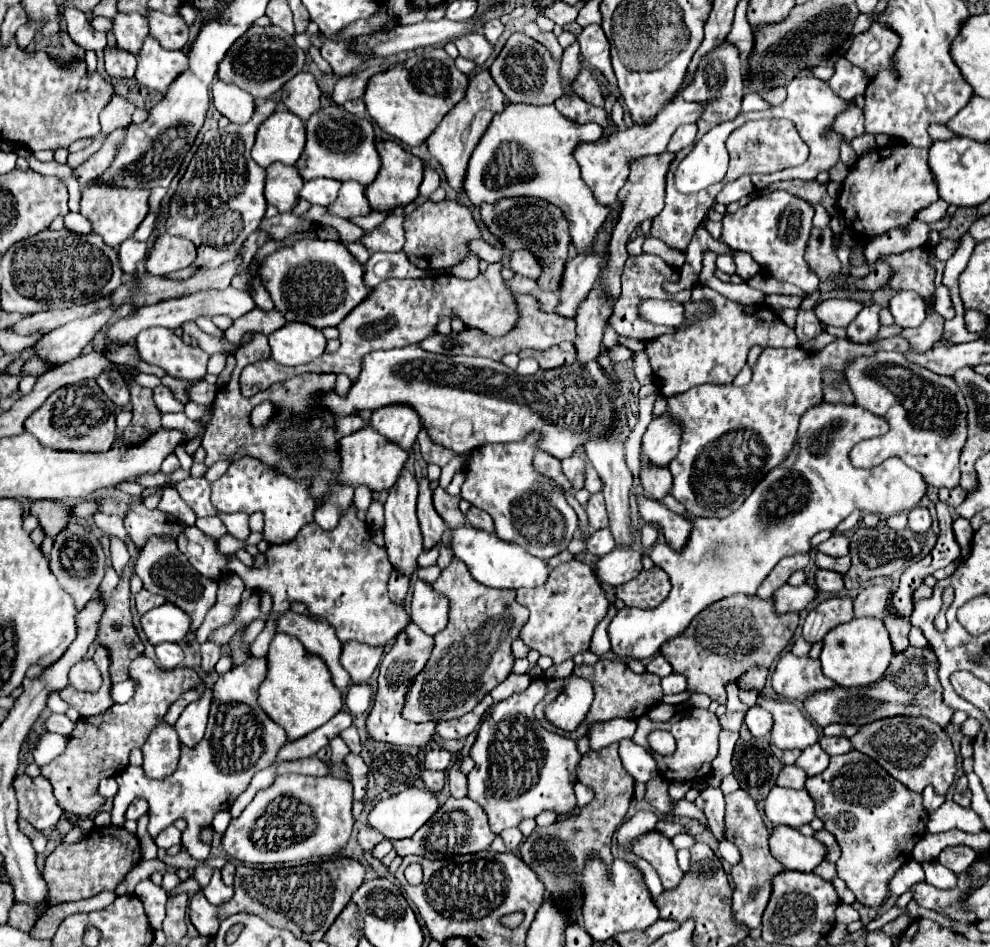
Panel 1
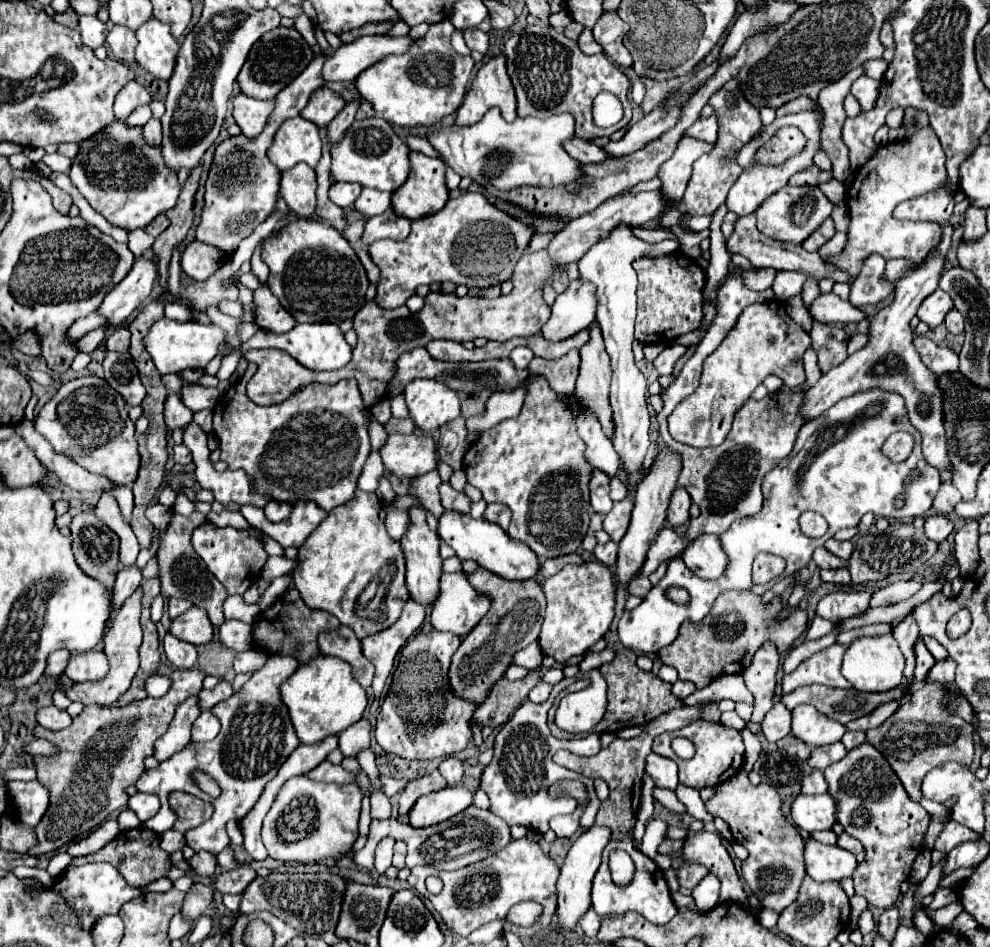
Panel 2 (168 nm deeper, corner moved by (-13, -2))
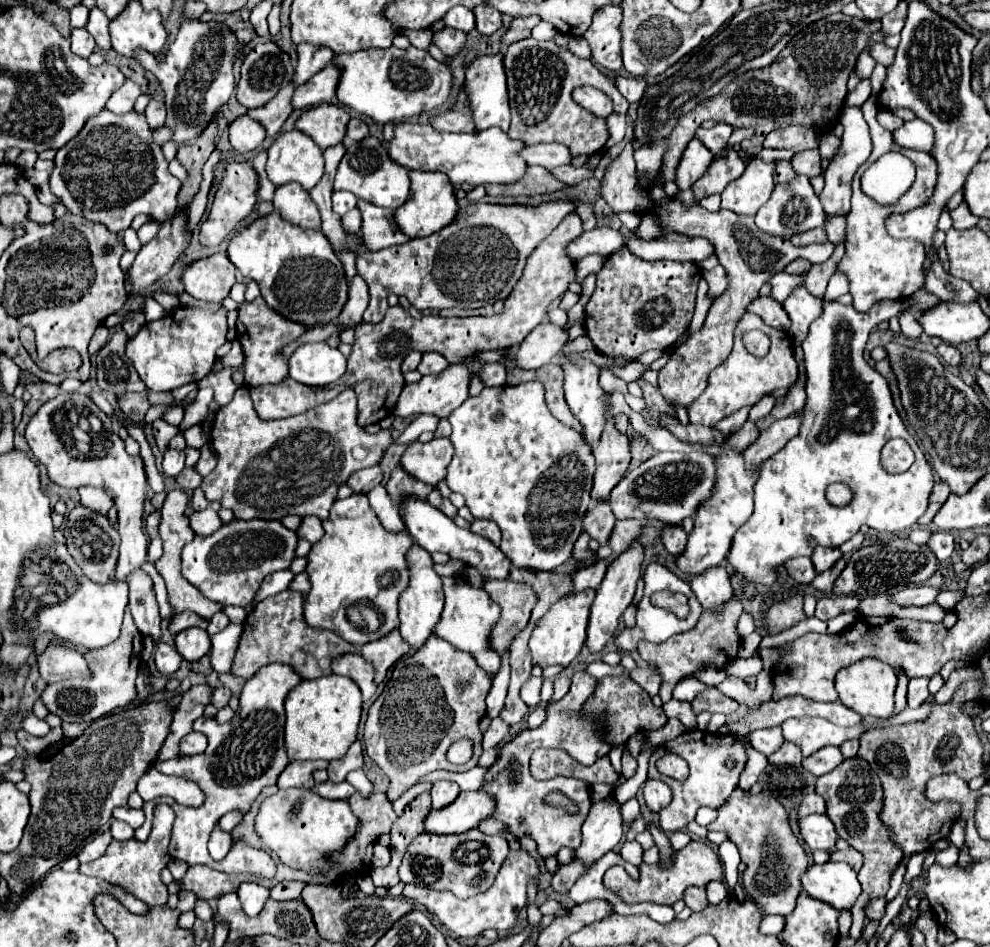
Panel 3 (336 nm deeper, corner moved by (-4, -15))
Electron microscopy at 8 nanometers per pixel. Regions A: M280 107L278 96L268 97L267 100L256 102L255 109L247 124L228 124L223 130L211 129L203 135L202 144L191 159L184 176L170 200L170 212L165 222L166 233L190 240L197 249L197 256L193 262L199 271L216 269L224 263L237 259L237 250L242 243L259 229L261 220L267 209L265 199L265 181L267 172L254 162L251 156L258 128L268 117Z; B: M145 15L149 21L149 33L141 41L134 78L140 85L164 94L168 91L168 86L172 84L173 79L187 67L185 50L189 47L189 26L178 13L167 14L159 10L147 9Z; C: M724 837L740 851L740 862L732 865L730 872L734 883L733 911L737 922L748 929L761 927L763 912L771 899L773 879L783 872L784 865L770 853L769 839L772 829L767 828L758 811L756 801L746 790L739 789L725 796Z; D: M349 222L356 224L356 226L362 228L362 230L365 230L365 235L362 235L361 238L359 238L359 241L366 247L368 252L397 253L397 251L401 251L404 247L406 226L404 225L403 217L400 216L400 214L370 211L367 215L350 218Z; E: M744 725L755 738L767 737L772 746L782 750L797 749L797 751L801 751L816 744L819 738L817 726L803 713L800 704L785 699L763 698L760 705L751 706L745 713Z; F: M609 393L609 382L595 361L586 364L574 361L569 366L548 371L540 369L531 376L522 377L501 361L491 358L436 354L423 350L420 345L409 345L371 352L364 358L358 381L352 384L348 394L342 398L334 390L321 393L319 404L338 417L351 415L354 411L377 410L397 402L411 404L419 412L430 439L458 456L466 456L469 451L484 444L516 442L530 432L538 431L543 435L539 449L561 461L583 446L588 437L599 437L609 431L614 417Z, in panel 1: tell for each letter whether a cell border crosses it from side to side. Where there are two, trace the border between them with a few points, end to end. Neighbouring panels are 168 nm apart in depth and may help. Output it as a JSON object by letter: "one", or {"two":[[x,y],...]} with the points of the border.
{"A":"one","B":{"two":[[148,33],[167,49],[184,50]]},"C":"one","D":{"two":[[391,213],[387,214],[371,230],[365,232]]},"E":{"two":[[759,706],[763,707],[772,716],[772,727],[768,737]]},"F":"one"}

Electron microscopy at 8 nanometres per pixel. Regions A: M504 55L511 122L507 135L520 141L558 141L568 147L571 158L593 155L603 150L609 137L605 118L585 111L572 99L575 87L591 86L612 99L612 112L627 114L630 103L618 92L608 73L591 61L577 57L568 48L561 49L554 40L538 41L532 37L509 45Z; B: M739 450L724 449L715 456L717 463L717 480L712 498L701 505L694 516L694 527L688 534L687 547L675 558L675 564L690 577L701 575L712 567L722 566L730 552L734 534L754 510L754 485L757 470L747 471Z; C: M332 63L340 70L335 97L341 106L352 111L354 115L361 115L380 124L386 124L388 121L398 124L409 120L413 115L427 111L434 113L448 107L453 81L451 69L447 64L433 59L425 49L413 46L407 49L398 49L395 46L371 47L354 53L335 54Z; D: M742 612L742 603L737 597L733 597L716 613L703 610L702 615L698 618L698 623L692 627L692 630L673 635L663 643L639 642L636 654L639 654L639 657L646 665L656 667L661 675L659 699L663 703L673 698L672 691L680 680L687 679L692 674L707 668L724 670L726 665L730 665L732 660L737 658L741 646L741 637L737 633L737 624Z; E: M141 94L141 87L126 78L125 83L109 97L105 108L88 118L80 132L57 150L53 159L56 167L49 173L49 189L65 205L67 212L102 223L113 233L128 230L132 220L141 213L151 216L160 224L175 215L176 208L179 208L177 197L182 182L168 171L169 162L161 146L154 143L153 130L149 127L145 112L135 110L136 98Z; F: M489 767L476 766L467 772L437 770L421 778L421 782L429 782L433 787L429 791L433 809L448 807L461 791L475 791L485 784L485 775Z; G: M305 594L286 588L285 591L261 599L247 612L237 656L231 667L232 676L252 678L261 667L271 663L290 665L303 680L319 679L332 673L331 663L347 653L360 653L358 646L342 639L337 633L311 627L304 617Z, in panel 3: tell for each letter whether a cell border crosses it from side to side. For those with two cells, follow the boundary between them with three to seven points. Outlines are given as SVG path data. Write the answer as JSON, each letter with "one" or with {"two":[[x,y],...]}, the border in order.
{"A":"one","B":"one","C":"one","D":"one","E":{"two":[[105,108],[117,114],[126,112],[132,107],[134,108]]},"F":{"two":[[432,783],[435,780],[447,779],[454,782],[461,790]]},"G":"one"}

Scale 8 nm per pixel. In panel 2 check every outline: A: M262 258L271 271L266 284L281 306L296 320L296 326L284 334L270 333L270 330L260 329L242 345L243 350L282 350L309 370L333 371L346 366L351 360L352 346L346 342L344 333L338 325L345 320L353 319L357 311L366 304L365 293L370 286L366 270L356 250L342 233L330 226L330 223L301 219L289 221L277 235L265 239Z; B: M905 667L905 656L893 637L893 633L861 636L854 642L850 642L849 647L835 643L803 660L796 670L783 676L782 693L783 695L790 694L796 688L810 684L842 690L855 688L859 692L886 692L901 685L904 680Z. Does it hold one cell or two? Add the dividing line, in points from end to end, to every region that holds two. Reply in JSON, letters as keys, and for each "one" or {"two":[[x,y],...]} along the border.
{"A":{"two":[[296,323],[326,322],[337,325]]},"B":{"two":[[846,647],[841,657],[840,672],[852,687]]}}

